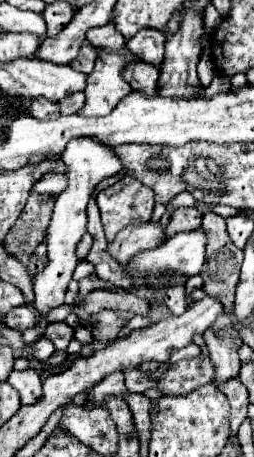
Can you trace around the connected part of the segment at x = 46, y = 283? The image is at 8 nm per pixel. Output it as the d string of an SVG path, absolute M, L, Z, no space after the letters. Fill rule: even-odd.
M77 138L69 142L69 146L65 146L65 154L61 154L61 160L67 166L69 186L65 192L57 196L53 218L47 228L45 244L47 244L49 264L33 280L33 292L35 292L33 306L41 316L45 316L49 310L63 304L67 284L71 282L73 270L79 262L75 256L75 246L81 240L81 236L87 232L87 202L91 198L91 192L103 178L117 176L121 172L121 160L117 158L117 154L113 154L109 146L101 146L101 142L93 142L93 138Z

